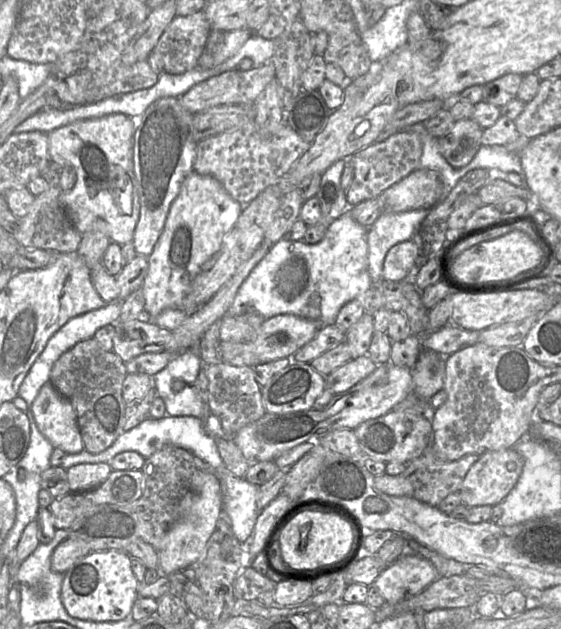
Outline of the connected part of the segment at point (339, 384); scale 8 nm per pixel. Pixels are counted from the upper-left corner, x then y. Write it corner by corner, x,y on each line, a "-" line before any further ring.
368,355
351,359
325,377
325,389
334,395
347,391
370,375
377,364

